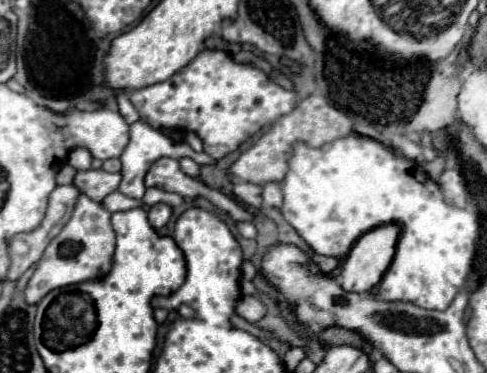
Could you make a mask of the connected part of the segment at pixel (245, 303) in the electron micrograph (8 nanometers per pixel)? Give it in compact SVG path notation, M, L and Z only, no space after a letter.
M241 297L237 301L237 309L235 311L237 311L237 315L241 315L243 319L247 319L251 323L257 323L267 315L265 303L261 299L257 299L257 297Z

